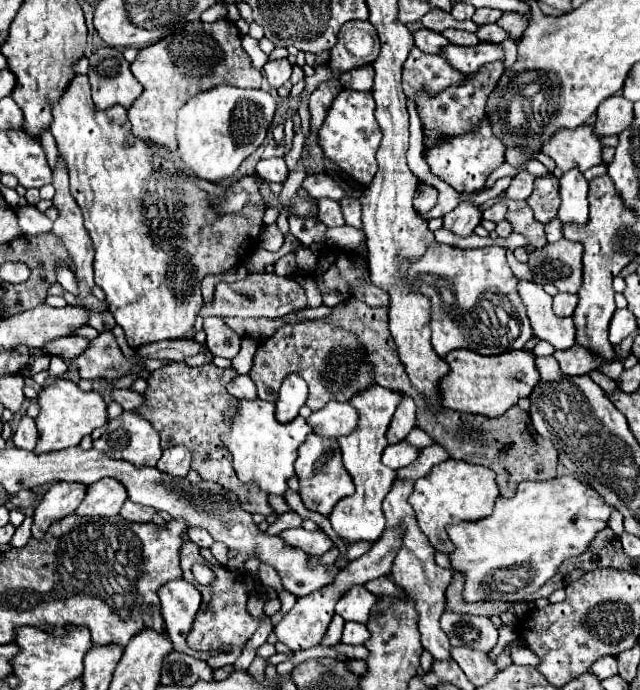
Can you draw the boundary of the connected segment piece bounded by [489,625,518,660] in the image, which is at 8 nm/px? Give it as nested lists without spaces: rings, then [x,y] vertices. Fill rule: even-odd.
[[[504,625],[498,629],[499,637],[497,645],[489,653],[489,658],[495,660],[503,652],[506,645],[517,639],[518,633],[515,627]]]

